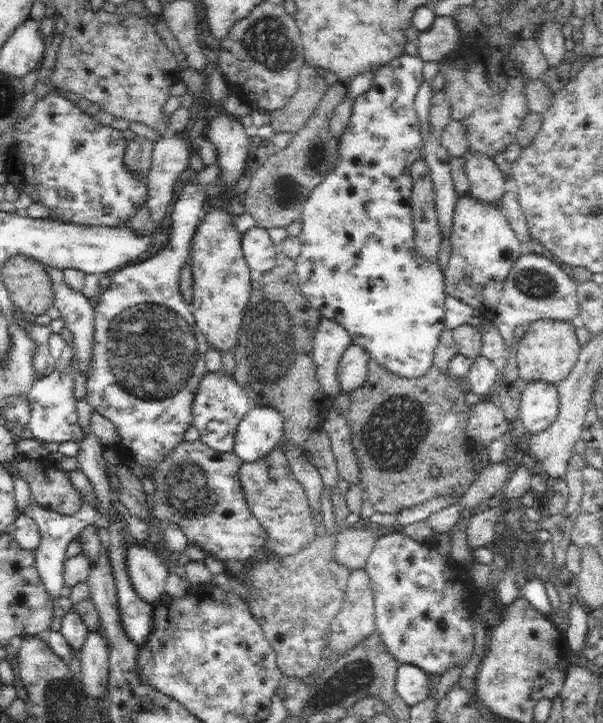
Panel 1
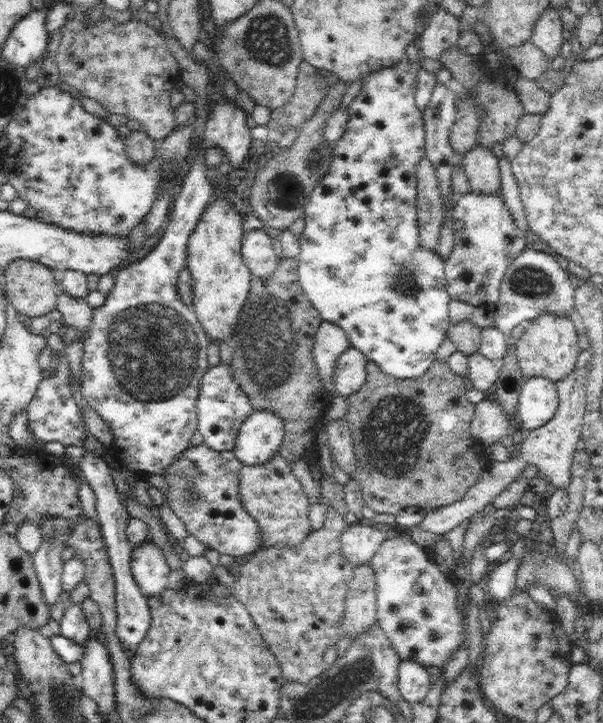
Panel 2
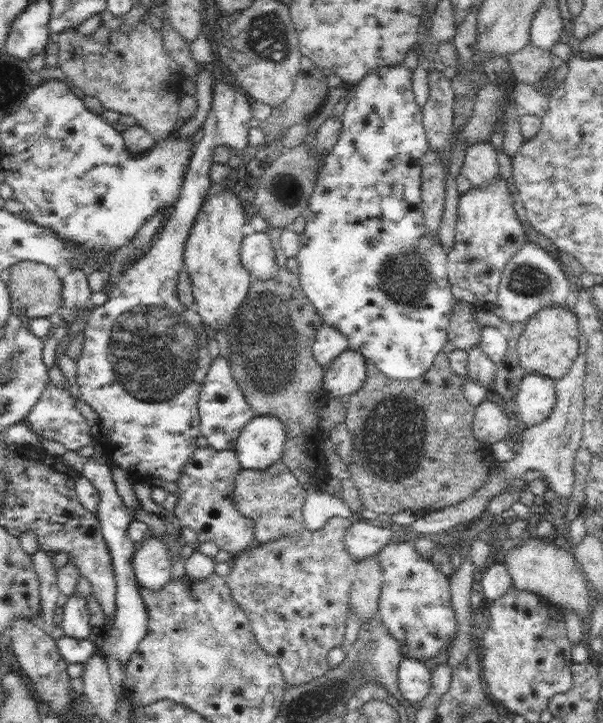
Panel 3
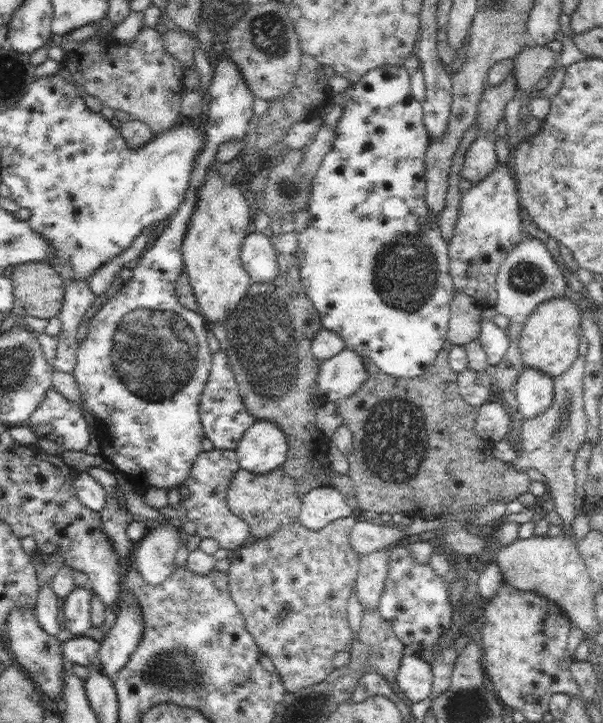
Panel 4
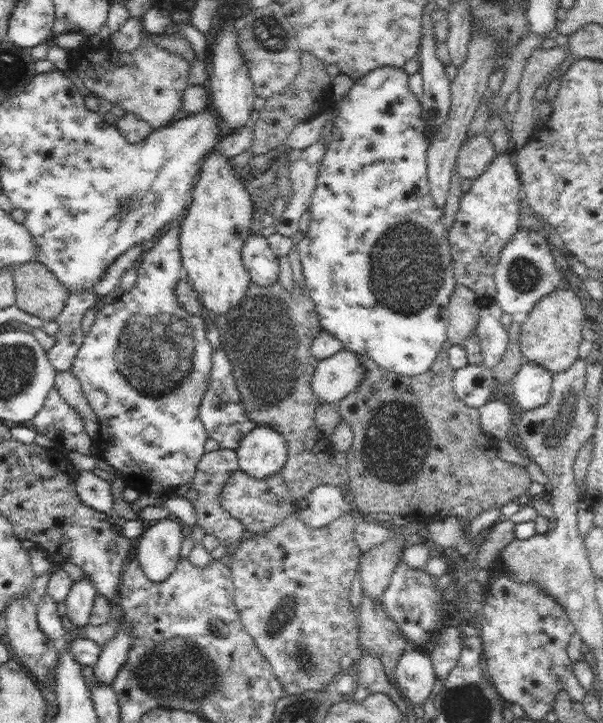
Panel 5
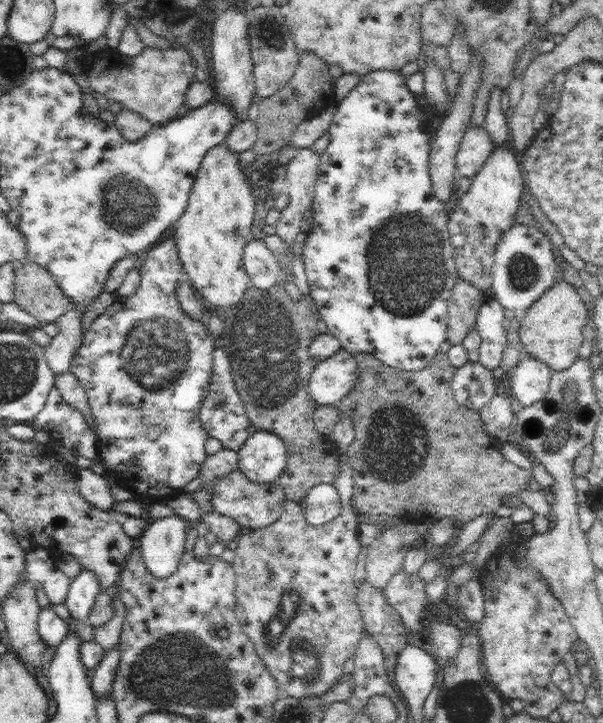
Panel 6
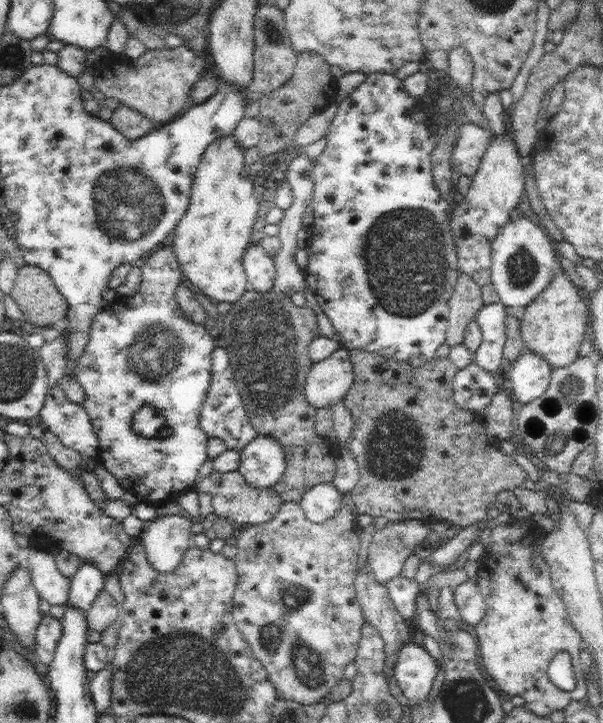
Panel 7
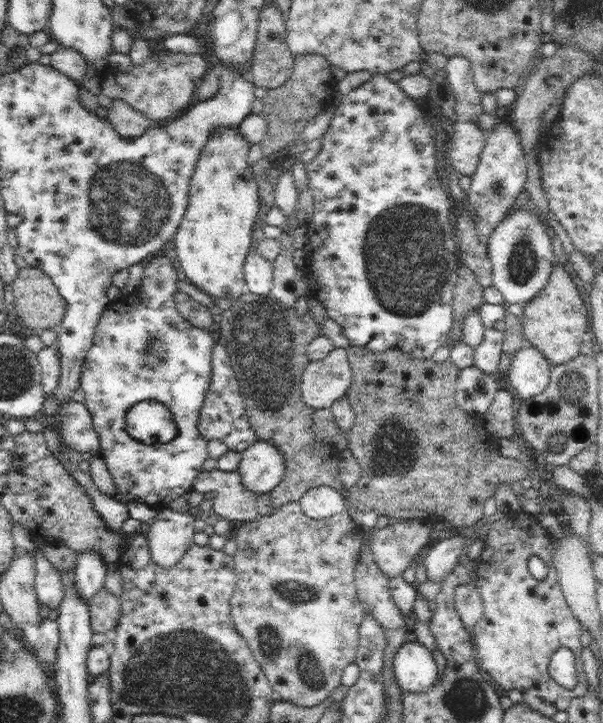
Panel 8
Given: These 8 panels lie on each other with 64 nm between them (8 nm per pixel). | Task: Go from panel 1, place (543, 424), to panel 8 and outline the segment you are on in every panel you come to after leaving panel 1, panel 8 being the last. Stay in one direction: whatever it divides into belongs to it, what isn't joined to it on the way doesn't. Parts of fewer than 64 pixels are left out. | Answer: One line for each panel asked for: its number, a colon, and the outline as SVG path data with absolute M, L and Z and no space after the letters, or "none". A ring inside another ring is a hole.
2: M531 376L521 386L517 406L515 406L515 424L523 426L527 430L535 430L539 426L545 426L559 404L557 386L549 378Z
3: M525 372L515 394L517 418L515 426L537 426L541 424L557 404L555 380L539 372Z
4: M525 366L523 372L515 380L515 398L517 398L517 408L523 414L521 420L535 418L535 416L543 414L553 402L553 378L549 374L545 374L543 370L539 370L539 368Z
5: M521 356L521 366L509 382L507 390L513 390L513 404L519 404L521 410L533 410L547 402L551 394L553 374L541 364L527 362Z
6: M527 352L519 358L517 366L507 378L507 394L521 406L531 406L545 396L551 382L551 368L531 358Z
7: M523 346L507 376L507 390L511 392L511 398L519 400L521 404L539 398L549 386L551 370L551 364L547 364L543 358Z
8: M525 342L513 354L507 370L507 380L503 382L503 386L507 386L521 400L527 400L547 388L549 372L551 362L533 344Z

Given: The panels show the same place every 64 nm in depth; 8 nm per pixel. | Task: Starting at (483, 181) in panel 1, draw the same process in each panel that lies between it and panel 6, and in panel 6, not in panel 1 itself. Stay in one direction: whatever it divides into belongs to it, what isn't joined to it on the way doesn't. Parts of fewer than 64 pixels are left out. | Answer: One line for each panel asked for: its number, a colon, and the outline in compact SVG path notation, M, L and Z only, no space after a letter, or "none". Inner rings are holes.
2: M475 144L461 160L465 176L469 180L469 188L473 192L497 192L501 190L499 176L499 158L491 152L491 148L483 148Z
3: M489 138L467 146L461 174L471 182L471 186L487 186L499 176L497 150L491 146Z
4: M485 134L469 144L461 162L461 178L467 178L471 182L485 180L485 176L489 176L489 172L499 164L493 138L493 134Z
5: M477 132L477 136L467 134L457 152L455 172L461 178L467 178L473 182L487 170L493 158L495 158L495 148L489 142L489 136L485 132Z
6: M471 124L463 132L463 138L457 146L455 172L461 176L467 176L467 178L477 176L479 168L485 164L487 156L491 154L491 148L493 148L493 142L487 136L485 128Z

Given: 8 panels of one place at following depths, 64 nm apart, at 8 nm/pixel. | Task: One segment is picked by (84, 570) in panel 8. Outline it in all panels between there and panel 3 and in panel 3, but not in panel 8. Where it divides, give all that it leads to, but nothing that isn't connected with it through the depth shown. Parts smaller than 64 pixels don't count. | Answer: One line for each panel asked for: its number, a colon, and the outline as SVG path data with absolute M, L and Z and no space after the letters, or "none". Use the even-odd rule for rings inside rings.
3: M73 592L65 606L63 606L63 622L61 630L65 632L67 638L77 638L77 640L87 640L91 632L91 614L89 614L89 602L81 594Z
4: M73 588L73 592L65 598L63 616L65 628L71 634L83 634L91 628L91 604L93 604L93 590Z
5: M83 578L69 588L69 596L65 596L65 606L67 606L67 618L71 624L77 624L83 628L85 624L91 622L91 610L97 600L97 586L93 586L93 578Z
6: M83 570L69 584L69 598L65 606L73 620L89 620L89 612L97 604L97 596L101 594L101 578L93 574L93 570Z
7: M93 562L77 564L75 576L69 578L69 604L81 608L85 614L95 604L97 596L103 592L105 574Z

